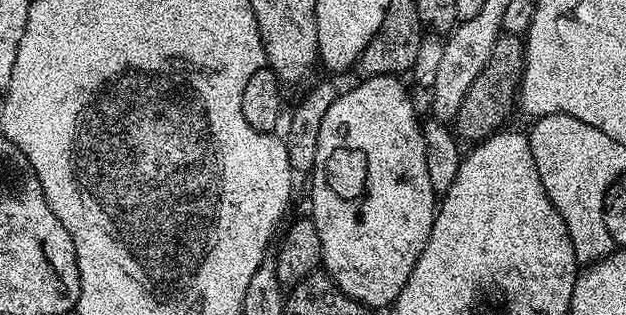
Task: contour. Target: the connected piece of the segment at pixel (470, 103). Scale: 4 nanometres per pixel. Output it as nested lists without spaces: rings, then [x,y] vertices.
[[[502,35],[495,43],[495,51],[491,51],[491,59],[487,59],[487,67],[479,71],[479,79],[471,83],[471,91],[463,99],[463,107],[459,107],[455,118],[455,133],[458,138],[466,137],[469,143],[480,143],[491,134],[498,132],[505,121],[513,113],[513,105],[518,104],[521,76],[525,70],[525,43],[520,36]]]

